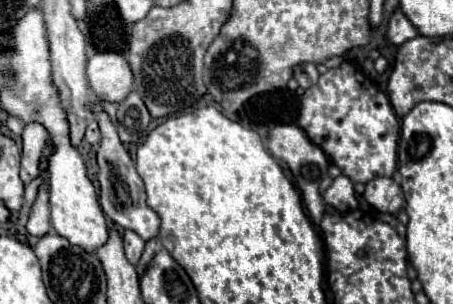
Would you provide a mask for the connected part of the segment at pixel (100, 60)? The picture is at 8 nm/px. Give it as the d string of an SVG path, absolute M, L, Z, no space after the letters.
M98 52L86 66L88 84L100 100L122 102L134 88L130 64L116 52Z

